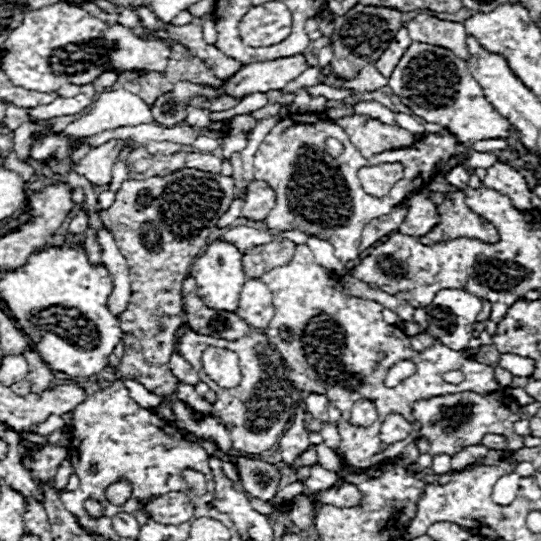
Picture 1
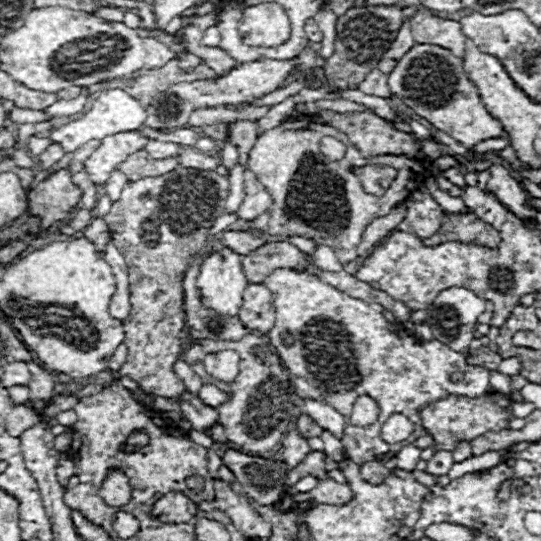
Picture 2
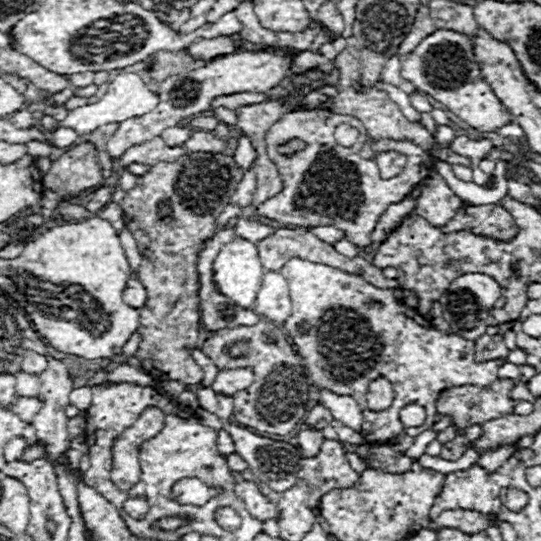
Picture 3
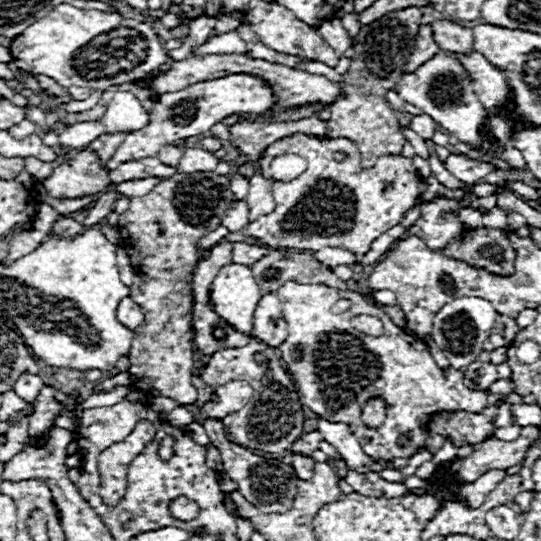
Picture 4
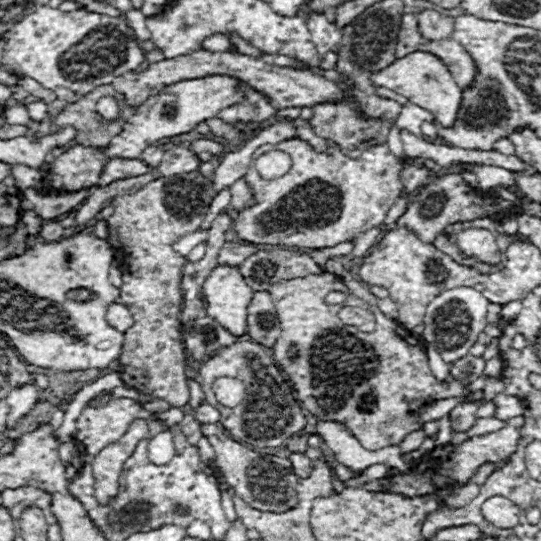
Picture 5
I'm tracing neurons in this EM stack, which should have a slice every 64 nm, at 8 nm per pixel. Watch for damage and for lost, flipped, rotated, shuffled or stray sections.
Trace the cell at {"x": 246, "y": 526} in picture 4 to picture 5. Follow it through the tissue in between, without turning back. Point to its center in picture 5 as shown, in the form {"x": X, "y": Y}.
{"x": 239, "y": 534}

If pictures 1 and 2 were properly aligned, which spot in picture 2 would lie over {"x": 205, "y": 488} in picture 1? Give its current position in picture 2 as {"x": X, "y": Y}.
{"x": 205, "y": 488}

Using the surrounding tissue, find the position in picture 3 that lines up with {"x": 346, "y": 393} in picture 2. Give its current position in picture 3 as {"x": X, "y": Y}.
{"x": 360, "y": 378}

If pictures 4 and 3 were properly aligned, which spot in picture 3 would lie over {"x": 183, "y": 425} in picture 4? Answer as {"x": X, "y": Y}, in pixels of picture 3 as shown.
{"x": 191, "y": 408}

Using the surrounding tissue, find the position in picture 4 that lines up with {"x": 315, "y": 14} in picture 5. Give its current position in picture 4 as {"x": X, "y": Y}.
{"x": 333, "y": 20}

